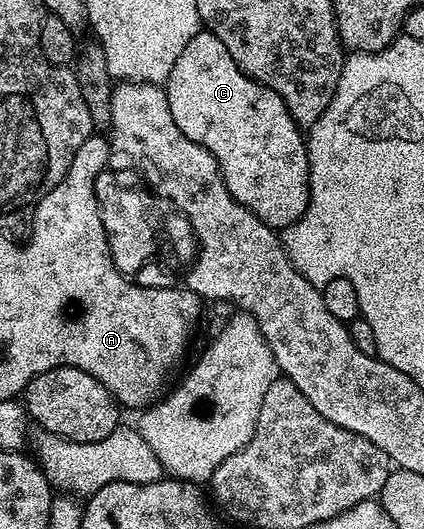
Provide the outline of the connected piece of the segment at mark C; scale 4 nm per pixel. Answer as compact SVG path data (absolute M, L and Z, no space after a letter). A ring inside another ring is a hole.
M208 32L197 33L183 48L179 60L175 60L175 64L171 68L171 76L169 81L164 83L163 89L169 101L171 116L175 116L175 124L179 124L183 136L195 140L195 144L199 144L207 152L211 152L211 156L215 156L217 167L221 169L221 175L225 177L227 188L235 201L244 204L256 218L263 220L265 226L284 228L293 225L294 222L301 221L301 217L305 215L305 210L309 206L309 152L307 149L307 138L303 133L302 127L298 126L297 121L291 116L291 112L287 112L287 104L283 104L283 100L274 90L260 86L255 79L248 78L235 64L235 60L231 60L231 52L227 52L227 48L223 48L223 44L219 39Z

